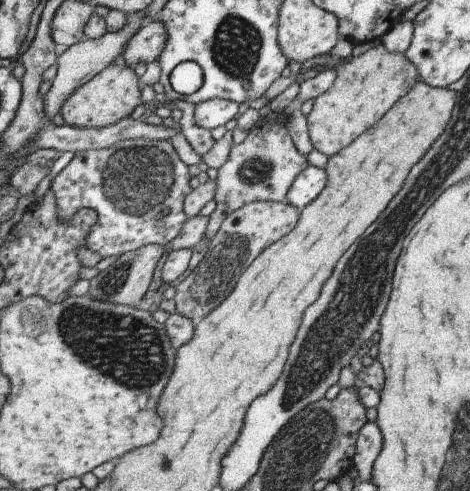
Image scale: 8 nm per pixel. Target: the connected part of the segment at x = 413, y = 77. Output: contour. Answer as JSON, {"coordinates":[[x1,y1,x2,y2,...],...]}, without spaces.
{"coordinates":[[384,43,370,48,362,55,342,61,335,71,336,80,324,94,314,99,313,109,307,116,308,134,313,148,329,157,331,154,339,153,345,146,354,142,355,138,371,129,420,80,418,69,408,60,405,53,389,51]]}

